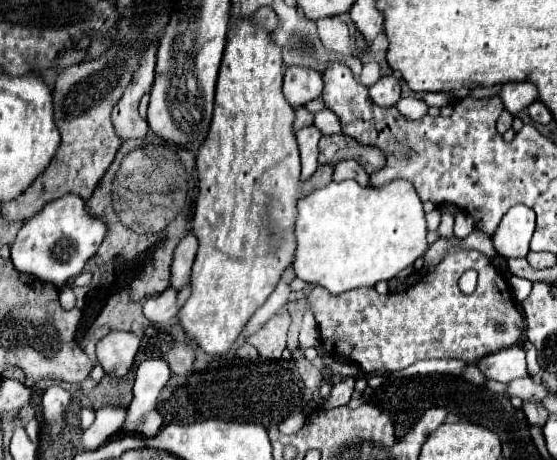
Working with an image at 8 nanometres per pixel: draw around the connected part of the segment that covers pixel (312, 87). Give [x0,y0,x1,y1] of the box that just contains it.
[284,67,322,109]

